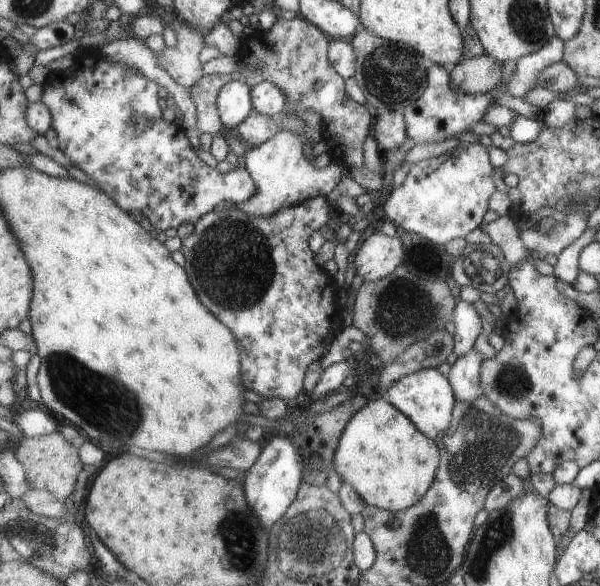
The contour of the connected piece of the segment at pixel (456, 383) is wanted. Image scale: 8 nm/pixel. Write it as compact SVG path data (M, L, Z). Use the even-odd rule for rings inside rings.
M478 349L471 350L464 357L456 359L450 367L448 379L451 381L458 402L479 403L482 399L481 365L484 355Z

